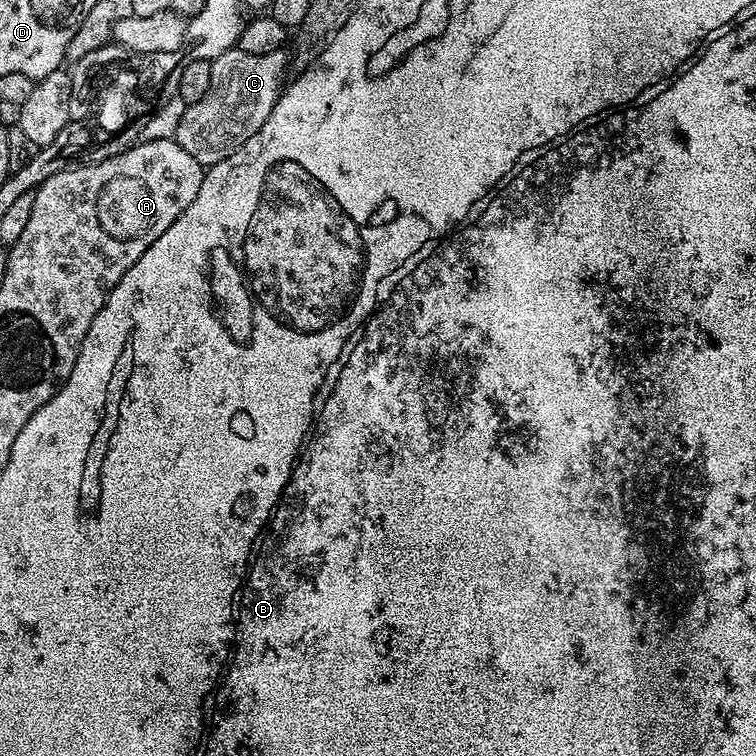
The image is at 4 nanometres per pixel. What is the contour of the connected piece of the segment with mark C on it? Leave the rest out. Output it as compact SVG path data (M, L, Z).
M239 46L226 50L226 54L218 54L218 58L211 60L210 90L198 98L198 102L187 105L182 114L182 122L178 122L178 130L174 139L186 154L191 154L198 163L211 166L230 158L246 138L258 134L262 122L270 118L270 110L274 110L276 100L281 94L282 83L280 79L284 71L289 71L290 56L287 51L271 52L270 54L246 54Z

